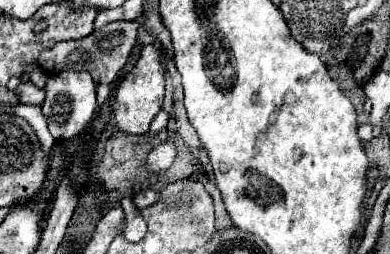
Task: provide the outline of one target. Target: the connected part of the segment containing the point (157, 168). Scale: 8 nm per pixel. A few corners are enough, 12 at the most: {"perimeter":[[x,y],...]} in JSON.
{"perimeter":[[166,140],[148,156],[152,172],[164,172],[174,162],[176,146]]}

